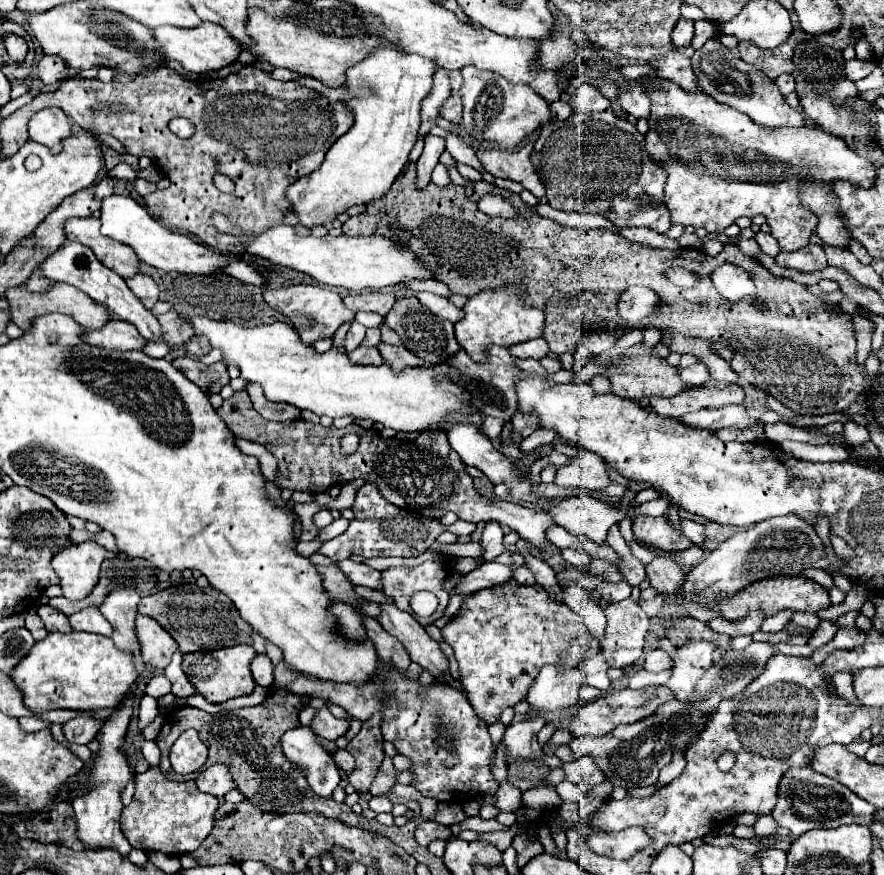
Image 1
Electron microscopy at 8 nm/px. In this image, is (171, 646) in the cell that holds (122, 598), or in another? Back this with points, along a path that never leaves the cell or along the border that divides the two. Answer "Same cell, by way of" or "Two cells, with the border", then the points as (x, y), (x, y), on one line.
Two cells, with the border (138, 614), (136, 618), (136, 630), (139, 638), (139, 643), (141, 644), (142, 656), (147, 666)

